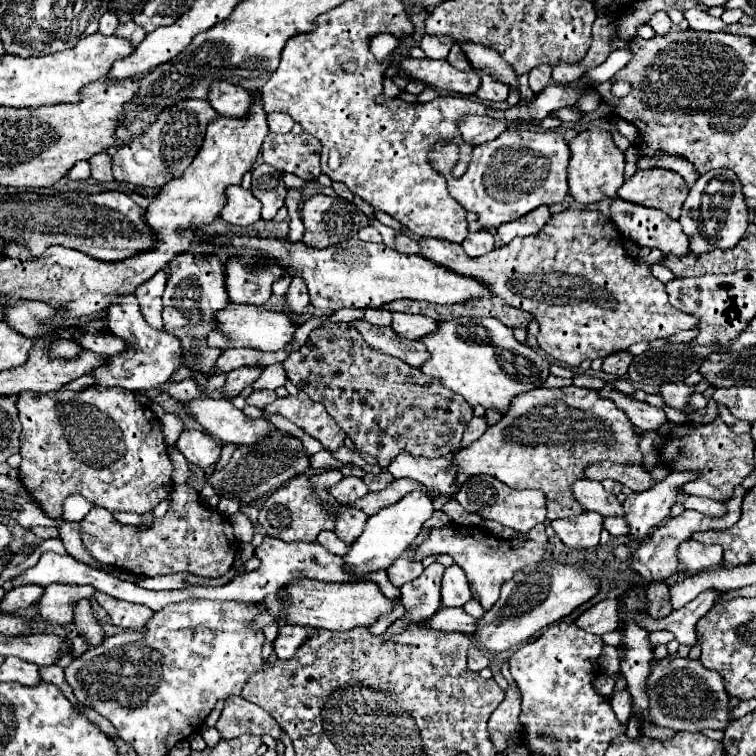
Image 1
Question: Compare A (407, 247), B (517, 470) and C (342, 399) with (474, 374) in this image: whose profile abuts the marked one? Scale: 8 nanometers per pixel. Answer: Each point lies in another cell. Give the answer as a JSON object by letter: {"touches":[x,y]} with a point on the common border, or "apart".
{"A":"apart","B":{"touches":[518,394]},"C":{"touches":[446,387]}}

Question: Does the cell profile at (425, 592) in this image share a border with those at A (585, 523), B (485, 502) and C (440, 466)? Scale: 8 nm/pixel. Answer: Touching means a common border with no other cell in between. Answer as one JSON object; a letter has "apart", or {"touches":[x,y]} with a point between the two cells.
{"A":"apart","B":"apart","C":"apart"}

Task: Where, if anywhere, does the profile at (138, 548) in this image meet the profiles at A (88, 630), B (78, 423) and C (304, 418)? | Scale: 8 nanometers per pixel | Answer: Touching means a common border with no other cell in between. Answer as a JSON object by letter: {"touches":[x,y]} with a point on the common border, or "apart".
{"A":"apart","B":{"touches":[103,508]},"C":"apart"}

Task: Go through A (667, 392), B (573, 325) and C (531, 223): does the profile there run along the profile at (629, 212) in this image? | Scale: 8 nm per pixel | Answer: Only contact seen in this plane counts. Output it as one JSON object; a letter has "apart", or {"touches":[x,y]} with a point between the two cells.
{"A":"apart","B":{"touches":[616,228]},"C":"apart"}

